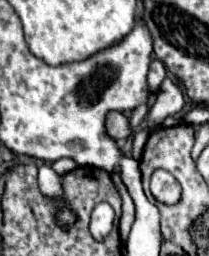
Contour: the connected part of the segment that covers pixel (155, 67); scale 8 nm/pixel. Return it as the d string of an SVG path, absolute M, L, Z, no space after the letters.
M158 58L152 60L150 64L150 72L148 72L148 86L150 86L150 92L156 92L162 84L162 80L166 78L166 68L162 66L162 62L158 62Z

